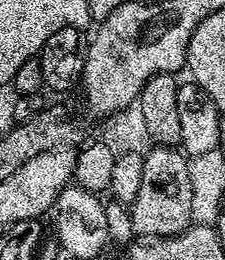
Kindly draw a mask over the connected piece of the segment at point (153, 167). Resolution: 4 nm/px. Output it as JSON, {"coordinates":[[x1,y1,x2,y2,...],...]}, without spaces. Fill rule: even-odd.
{"coordinates":[[153,145,143,155,143,182,134,197,129,212,134,236,146,239,166,239,183,233,193,223,191,215,190,160,176,146]]}

